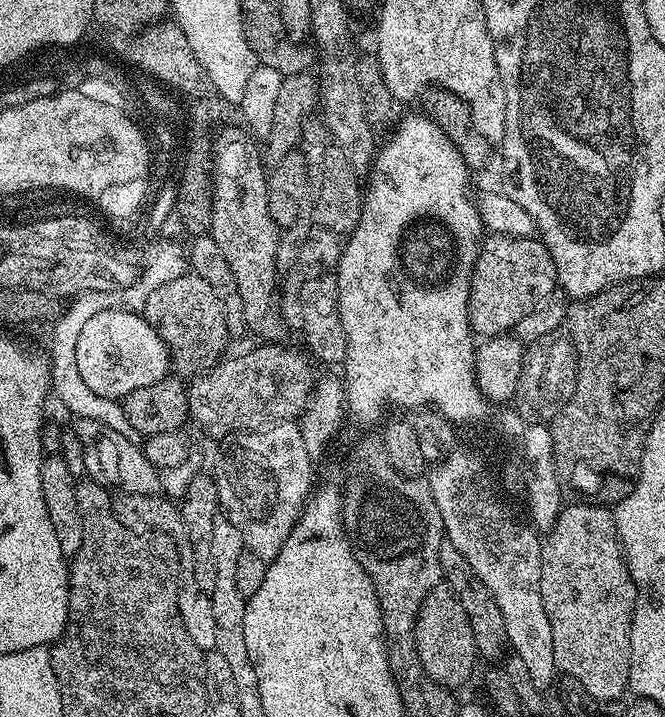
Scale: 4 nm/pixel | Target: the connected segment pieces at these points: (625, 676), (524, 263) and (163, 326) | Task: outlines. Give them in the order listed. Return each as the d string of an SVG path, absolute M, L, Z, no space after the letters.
M600 502L565 503L560 509L554 526L542 540L542 606L546 606L546 614L550 618L550 634L554 634L554 662L557 669L564 676L573 676L594 694L594 698L603 700L620 700L628 692L630 678L630 630L632 629L632 615L636 609L636 587L632 571L628 569L628 562L624 558L624 545L620 543L620 535L616 529L613 509Z
M489 235L480 245L472 271L468 325L477 337L502 336L515 329L518 318L557 287L556 267L544 241L532 236Z
M191 270L185 272L185 276L177 274L170 282L162 282L158 290L150 290L142 305L142 315L168 347L171 367L177 373L192 374L217 363L230 339L221 298L205 279Z

